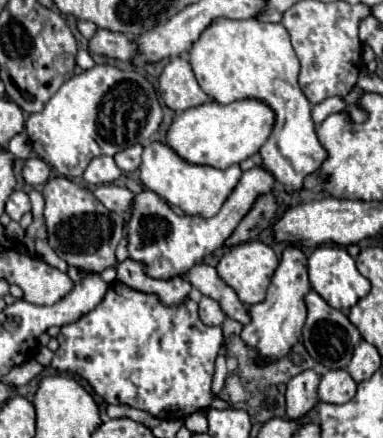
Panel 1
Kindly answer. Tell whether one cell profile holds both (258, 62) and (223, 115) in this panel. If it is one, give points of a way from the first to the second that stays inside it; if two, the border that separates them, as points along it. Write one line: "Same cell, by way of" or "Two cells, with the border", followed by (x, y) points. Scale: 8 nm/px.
Two cells, with the border (212, 99), (219, 104), (225, 105), (235, 102), (235, 100), (258, 98), (263, 100), (265, 104), (268, 104), (273, 109), (273, 112)

